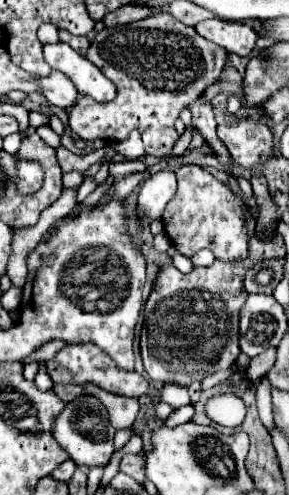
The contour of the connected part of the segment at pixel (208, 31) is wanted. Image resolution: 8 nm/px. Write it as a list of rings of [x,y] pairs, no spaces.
[[[209,19],[199,23],[195,29],[207,41],[213,41],[215,45],[223,47],[227,53],[235,53],[241,57],[247,57],[255,49],[255,43],[259,39],[259,35],[253,33],[253,29],[249,29],[247,25],[229,23],[229,21]]]

